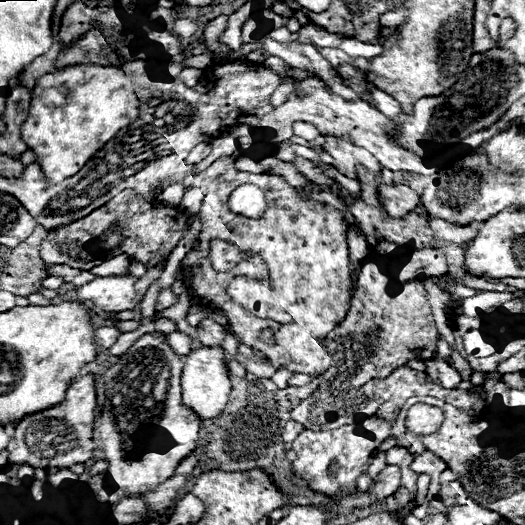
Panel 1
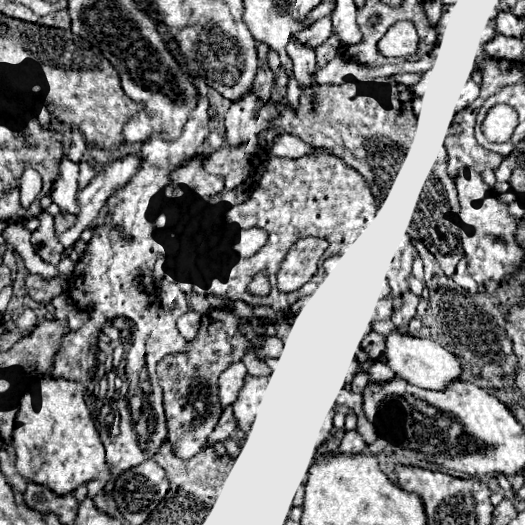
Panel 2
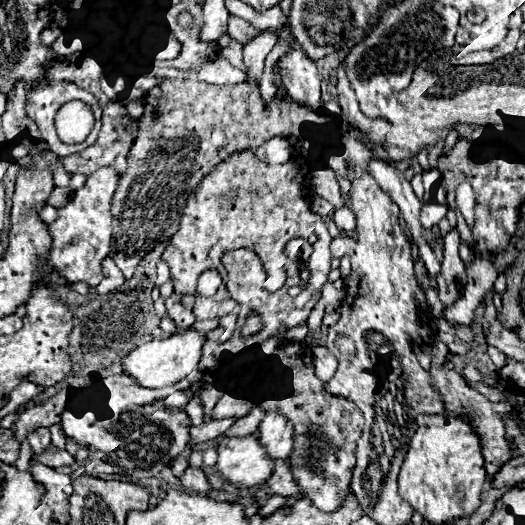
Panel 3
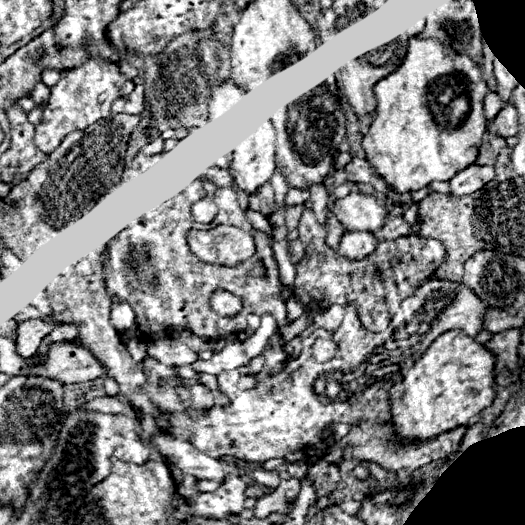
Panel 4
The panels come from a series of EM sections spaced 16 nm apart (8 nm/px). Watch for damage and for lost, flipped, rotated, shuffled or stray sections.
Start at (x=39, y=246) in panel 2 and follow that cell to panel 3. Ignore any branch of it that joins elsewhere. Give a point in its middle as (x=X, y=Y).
(x=453, y=275)

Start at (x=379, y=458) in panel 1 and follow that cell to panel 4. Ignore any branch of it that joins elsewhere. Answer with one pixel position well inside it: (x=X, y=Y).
(x=40, y=93)

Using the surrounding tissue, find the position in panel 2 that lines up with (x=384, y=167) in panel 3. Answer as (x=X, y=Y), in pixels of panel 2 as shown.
(x=123, y=160)

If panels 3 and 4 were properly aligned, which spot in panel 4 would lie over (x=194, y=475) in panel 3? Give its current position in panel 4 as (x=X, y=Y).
(x=353, y=172)

